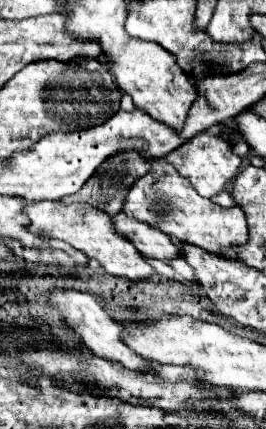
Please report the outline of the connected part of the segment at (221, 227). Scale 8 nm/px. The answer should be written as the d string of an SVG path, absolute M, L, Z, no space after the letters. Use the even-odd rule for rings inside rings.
M164 159L154 161L154 169L132 185L124 203L124 213L160 229L172 239L196 245L214 255L222 255L230 247L242 247L248 243L248 225L242 209L220 207L210 199L200 197L192 183L186 177L180 177L178 171Z

